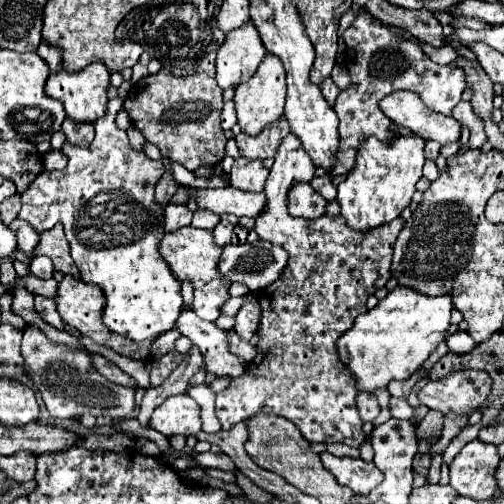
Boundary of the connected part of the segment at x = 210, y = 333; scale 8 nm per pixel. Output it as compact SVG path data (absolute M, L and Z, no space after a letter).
M181 309L177 317L177 329L181 335L189 337L203 353L207 371L215 375L239 377L245 371L245 365L239 357L229 353L225 331L217 329L215 323L207 323L195 315L193 309Z

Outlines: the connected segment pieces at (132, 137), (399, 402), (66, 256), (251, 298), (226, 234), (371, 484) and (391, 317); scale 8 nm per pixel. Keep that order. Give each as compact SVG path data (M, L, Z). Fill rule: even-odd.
M129 127L127 129L127 135L129 135L129 141L131 141L131 147L135 147L137 153L143 153L145 143L147 143L147 139L143 137L143 133L137 127Z
M391 399L391 413L395 419L411 419L413 411L405 399Z
M59 223L53 229L41 233L37 255L51 257L55 271L59 271L63 275L75 277L75 273L79 273L77 267L75 267L75 261L71 257L71 247L69 247L69 241L65 239L63 225L59 225Z
M247 293L247 295L243 295L243 299L245 299L243 307L235 315L235 331L239 333L239 337L243 341L249 341L261 319L261 307L259 307L255 293Z
M221 219L217 223L217 227L213 229L213 237L215 237L215 245L227 247L231 243L231 237L233 237L233 225L227 219Z
M321 453L321 463L339 485L349 487L357 495L369 495L381 481L383 473L375 467L375 463L367 463L361 457L335 457L331 453Z
M395 287L377 307L359 315L351 327L337 339L339 359L355 377L357 391L373 393L387 387L393 379L405 381L411 377L429 353L445 341L445 331L451 317L451 297L423 297L417 291Z

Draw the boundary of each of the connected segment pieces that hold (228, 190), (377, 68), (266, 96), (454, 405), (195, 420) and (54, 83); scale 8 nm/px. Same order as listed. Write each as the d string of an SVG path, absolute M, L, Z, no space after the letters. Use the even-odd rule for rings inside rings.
M231 185L221 187L221 189L193 189L187 187L189 197L197 199L199 209L207 209L213 211L215 215L235 215L235 217L255 217L259 215L259 211L263 209L263 193L247 193L247 191L239 191Z
M359 9L357 19L353 25L343 33L343 41L347 45L351 63L347 65L351 75L351 85L343 89L335 103L335 113L339 117L339 165L333 169L333 175L347 173L355 167L355 157L359 151L359 145L375 135L381 143L395 143L399 135L391 129L391 119L383 115L379 109L379 101L397 89L413 90L421 101L435 113L451 115L453 107L461 101L461 93L467 85L465 73L461 67L455 67L455 63L449 65L437 65L433 63L419 45L395 37L385 25L371 15L367 15L363 9ZM375 73L381 73L375 77Z
M265 55L261 65L257 67L257 73L247 81L241 83L235 89L235 109L237 109L237 119L241 129L247 135L259 135L267 125L275 123L283 115L287 95L286 72L283 63L275 55Z
M459 371L439 381L429 381L419 393L419 401L443 415L449 411L467 413L479 407L489 395L489 375L483 371Z
M187 393L167 397L153 413L151 427L163 435L197 435L201 431L201 409Z
M43 43L37 47L37 53L47 61L51 75L45 83L45 93L53 99L59 99L65 107L65 113L75 123L95 123L107 113L107 89L109 89L109 71L103 63L91 63L85 69L77 73L67 73L61 69L61 51L57 47L51 47L49 43Z

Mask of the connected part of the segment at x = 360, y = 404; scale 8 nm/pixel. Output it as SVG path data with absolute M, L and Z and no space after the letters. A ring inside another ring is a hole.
M357 395L357 409L363 421L375 421L379 415L379 403L375 395Z

